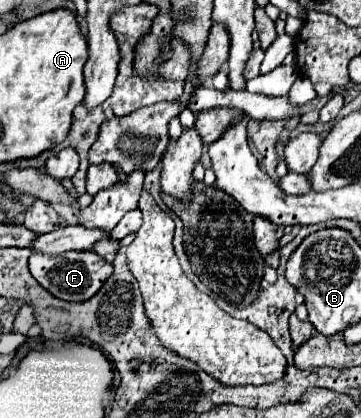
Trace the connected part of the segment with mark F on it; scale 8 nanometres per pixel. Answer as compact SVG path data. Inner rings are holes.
M75 250L65 252L63 256L45 256L41 252L33 252L33 256L29 258L29 270L33 278L45 290L49 290L49 294L67 302L83 302L93 298L97 290L101 290L101 286L113 274L113 266L105 262L101 256L93 252L75 252Z

